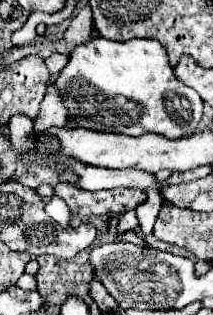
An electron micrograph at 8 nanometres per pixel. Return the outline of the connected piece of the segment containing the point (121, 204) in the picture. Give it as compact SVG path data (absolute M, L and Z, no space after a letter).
M59 183L53 187L53 195L61 197L69 209L81 217L91 215L117 215L135 209L137 205L145 203L147 193L141 189L109 189L109 191L77 191L71 183Z

